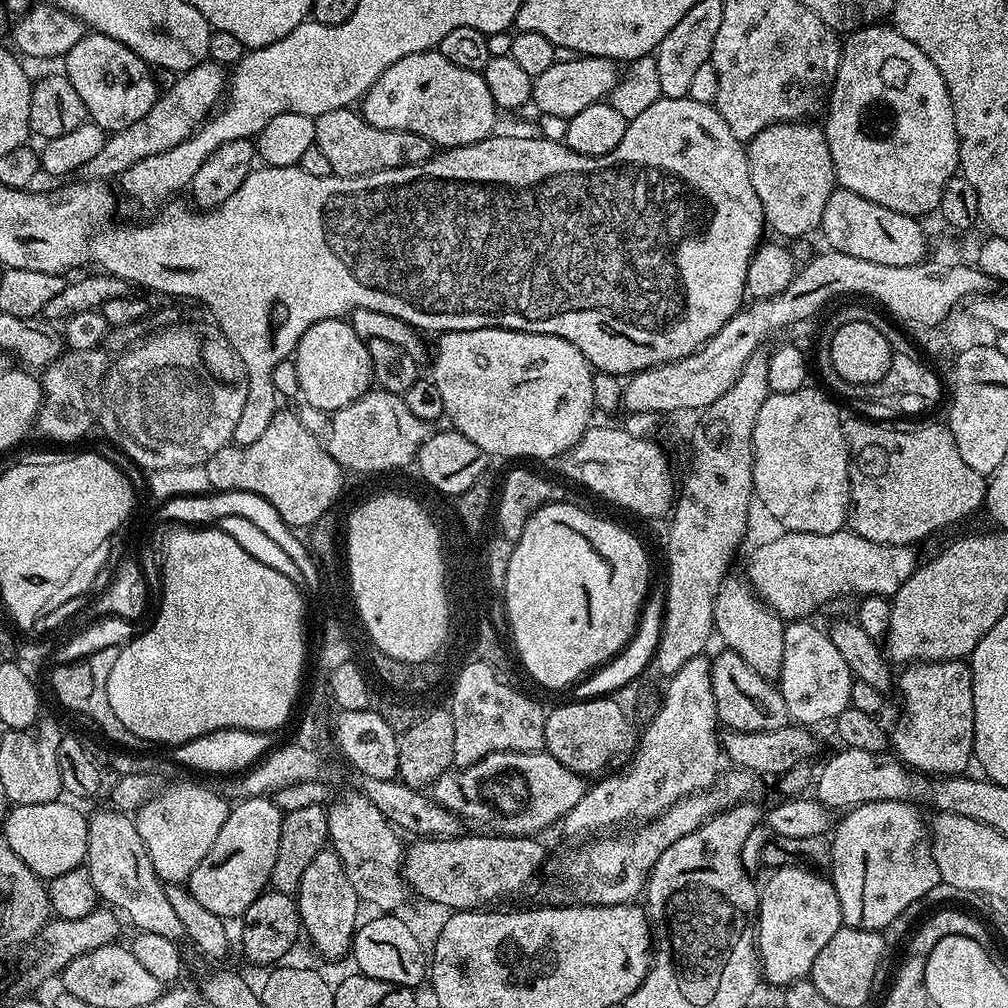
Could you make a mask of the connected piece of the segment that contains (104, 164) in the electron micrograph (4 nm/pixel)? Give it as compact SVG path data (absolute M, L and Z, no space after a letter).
M205 62L194 66L188 72L179 73L175 77L172 88L159 93L150 106L150 110L138 122L132 126L126 126L126 130L111 133L105 139L98 158L86 162L82 172L87 179L103 180L108 176L119 178L127 168L134 166L142 158L150 158L154 154L162 154L178 142L190 138L193 132L216 111L226 92L226 72L221 65Z

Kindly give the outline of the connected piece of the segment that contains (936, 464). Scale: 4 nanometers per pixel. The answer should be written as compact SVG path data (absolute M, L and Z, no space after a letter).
M871 418L855 419L843 421L844 437L848 443L850 486L856 500L856 508L848 505L851 531L862 538L870 538L870 542L912 546L917 543L915 540L956 524L985 507L985 477L980 476L978 470L966 466L962 454L958 454L954 434L943 423L924 424L917 432L907 432L904 428L896 428L900 426L889 426Z

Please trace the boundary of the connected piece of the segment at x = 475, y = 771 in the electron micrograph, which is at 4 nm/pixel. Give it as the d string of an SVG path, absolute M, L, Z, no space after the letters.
M546 750L539 752L495 752L486 754L478 762L463 765L459 770L443 772L430 792L437 804L449 808L454 815L469 825L480 824L479 831L493 836L536 836L552 823L563 821L564 816L586 791L585 777L562 766Z

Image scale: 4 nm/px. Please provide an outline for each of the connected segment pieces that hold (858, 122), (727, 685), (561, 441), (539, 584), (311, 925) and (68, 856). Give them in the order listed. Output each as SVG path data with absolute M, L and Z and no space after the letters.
M879 23L858 28L843 41L836 81L826 101L828 121L823 121L822 127L839 187L862 194L862 198L878 202L878 206L920 218L923 212L935 213L939 209L942 190L960 166L954 106L938 66L895 27L884 27Z
M720 650L716 657L711 657L710 663L716 718L725 729L734 732L769 732L789 724L786 702L779 687L771 680L763 680L753 668L746 666L737 652Z
M475 328L461 332L441 332L435 337L436 357L430 379L442 393L444 415L489 458L529 456L532 460L555 461L582 438L593 423L594 369L588 359L570 342L557 336L515 332L509 328Z
M557 502L547 504L537 510L526 522L526 530L522 530L520 539L512 545L509 566L506 569L504 604L508 615L508 627L510 629L510 640L516 643L516 652L524 663L524 668L544 688L564 688L567 684L575 685L585 674L607 664L617 653L623 651L633 637L637 629L637 623L641 617L641 609L645 599L649 595L648 586L648 552L644 544L632 532L627 532L620 524L612 520L603 520L584 508L579 508L573 502Z
M325 846L318 854L314 854L314 862L306 866L306 874L302 874L300 890L295 893L294 899L300 911L303 935L306 940L308 936L317 954L328 960L347 957L352 951L352 939L356 937L358 921L361 919L362 901L354 886L350 886L350 878L346 878L342 858L338 858L331 846Z
M61 798L37 804L18 804L9 807L8 816L2 822L3 843L45 882L81 867L87 861L88 816L67 802L72 803Z

